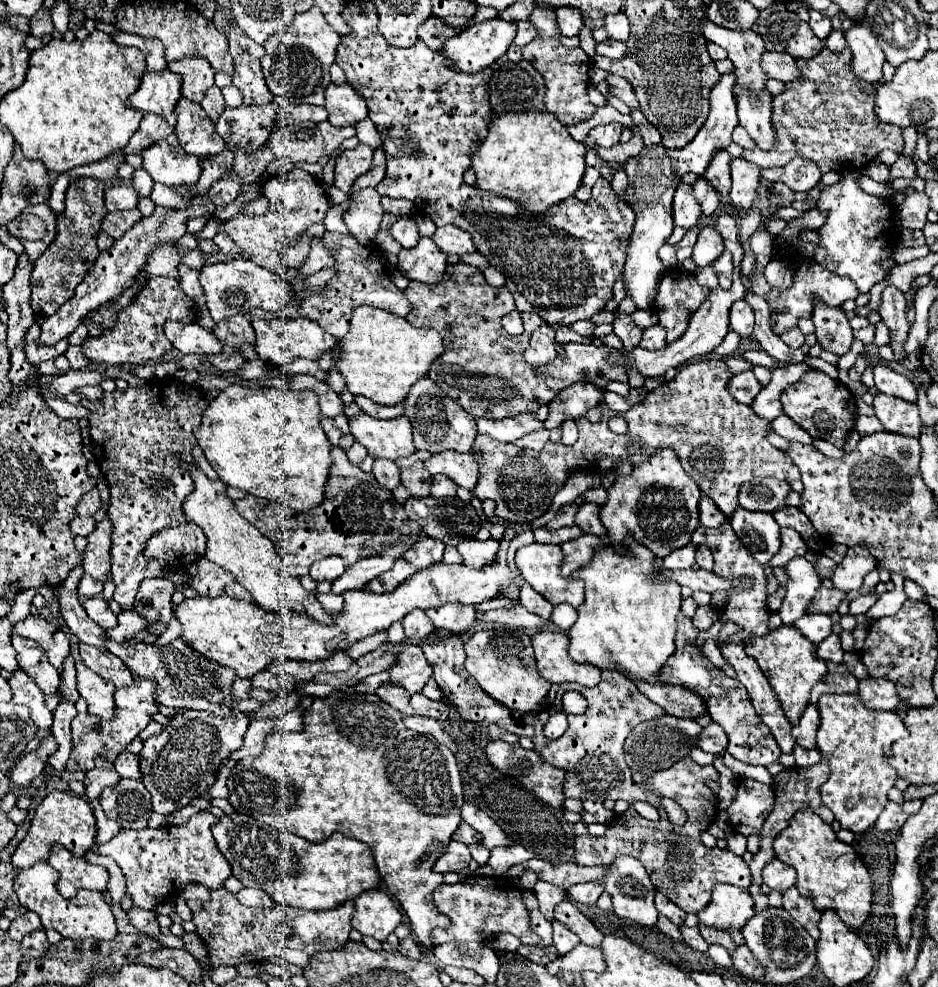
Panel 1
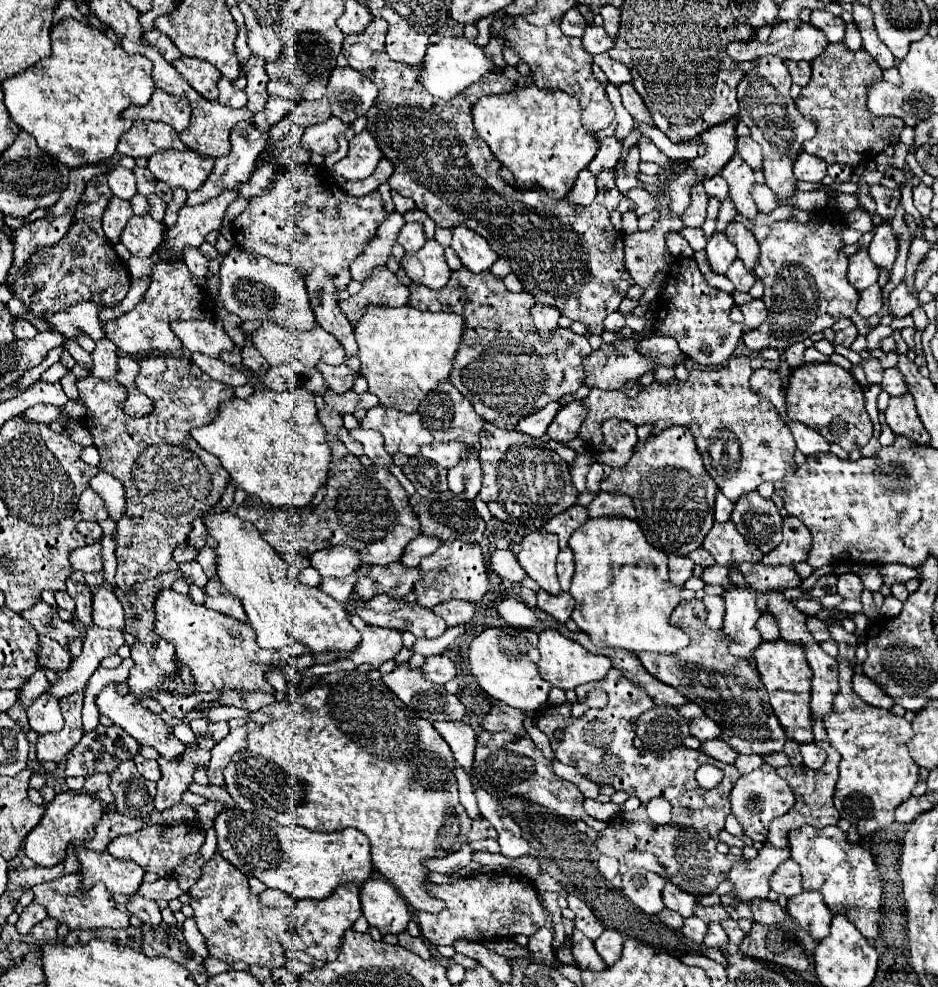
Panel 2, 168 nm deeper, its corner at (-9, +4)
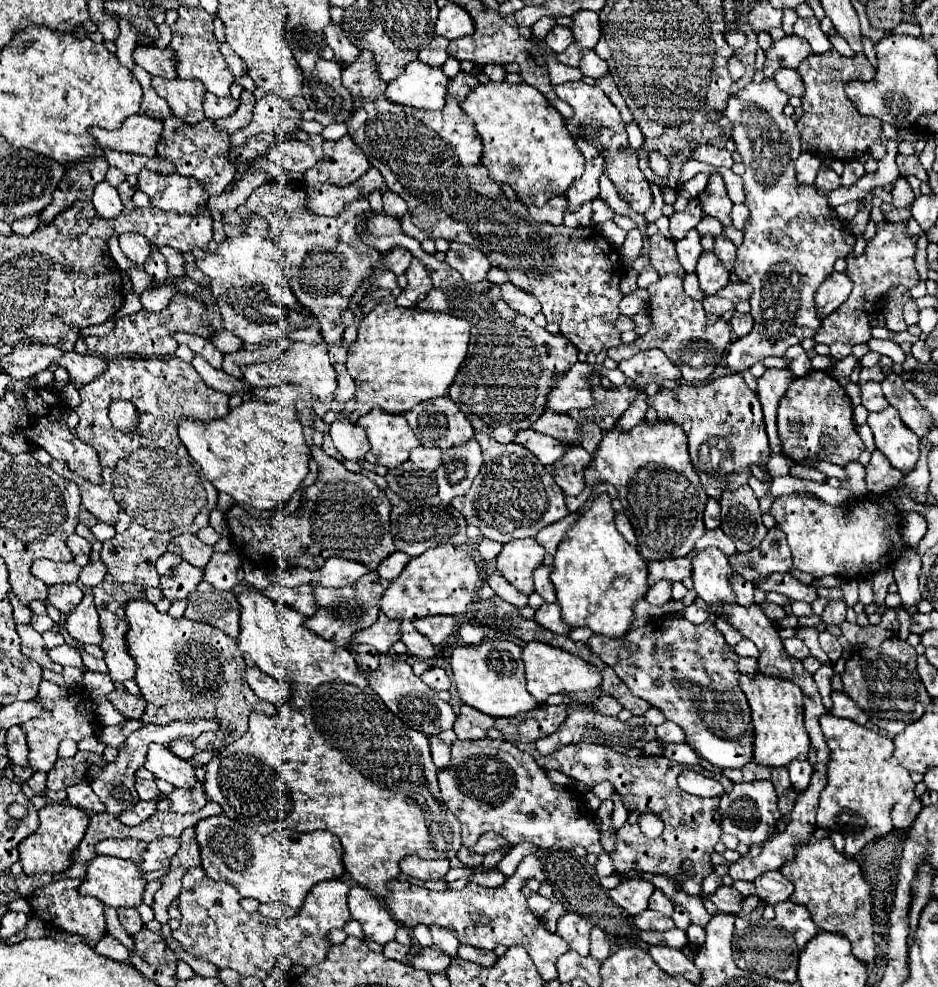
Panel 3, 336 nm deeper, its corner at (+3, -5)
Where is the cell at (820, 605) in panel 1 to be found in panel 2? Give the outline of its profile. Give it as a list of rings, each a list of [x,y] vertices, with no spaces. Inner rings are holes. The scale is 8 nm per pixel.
[[[800,597],[794,601],[794,607],[800,609],[804,615],[814,615],[820,611],[820,601],[818,599],[806,599],[806,597]]]

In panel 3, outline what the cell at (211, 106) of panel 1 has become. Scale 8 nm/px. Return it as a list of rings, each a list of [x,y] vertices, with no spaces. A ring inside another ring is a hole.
[[[210,92],[204,94],[204,114],[210,120],[220,120],[220,118],[226,118],[228,114],[234,114],[236,106],[238,106],[238,100],[234,100],[232,96],[216,98]]]

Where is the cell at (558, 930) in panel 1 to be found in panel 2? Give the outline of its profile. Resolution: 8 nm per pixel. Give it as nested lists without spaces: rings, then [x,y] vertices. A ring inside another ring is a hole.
[[[574,931],[572,933],[572,953],[574,953],[574,961],[578,965],[578,969],[590,969],[590,971],[604,971],[608,965],[604,965],[602,957],[596,953],[594,943],[582,933],[582,931]]]

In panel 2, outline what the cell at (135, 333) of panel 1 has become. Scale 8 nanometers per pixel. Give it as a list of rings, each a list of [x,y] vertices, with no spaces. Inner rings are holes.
[[[182,261],[176,265],[156,265],[156,273],[152,273],[152,283],[144,293],[142,301],[116,321],[102,323],[102,331],[108,339],[118,347],[120,353],[128,357],[144,357],[154,351],[168,353],[180,349],[180,339],[172,333],[170,323],[174,319],[214,319],[214,301],[212,297],[198,285],[192,283],[188,267]]]

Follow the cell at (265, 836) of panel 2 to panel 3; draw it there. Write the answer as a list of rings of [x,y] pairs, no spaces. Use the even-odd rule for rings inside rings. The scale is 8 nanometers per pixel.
[[[210,816],[196,824],[196,840],[202,850],[202,868],[210,878],[232,884],[240,896],[256,898],[262,904],[284,902],[298,910],[306,894],[324,880],[342,878],[342,844],[326,830],[296,832],[290,828],[276,830],[268,836],[256,834],[228,816]]]

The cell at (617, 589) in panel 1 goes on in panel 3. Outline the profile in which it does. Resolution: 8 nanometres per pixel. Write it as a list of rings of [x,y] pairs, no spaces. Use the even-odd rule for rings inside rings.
[[[602,494],[592,502],[580,520],[570,528],[568,536],[558,544],[554,556],[554,572],[552,582],[556,588],[558,604],[562,606],[562,620],[570,626],[586,626],[594,634],[608,638],[624,638],[632,630],[634,622],[634,604],[648,594],[648,562],[640,558],[638,550],[630,546],[622,534],[614,528],[614,510],[610,508],[610,496]]]

